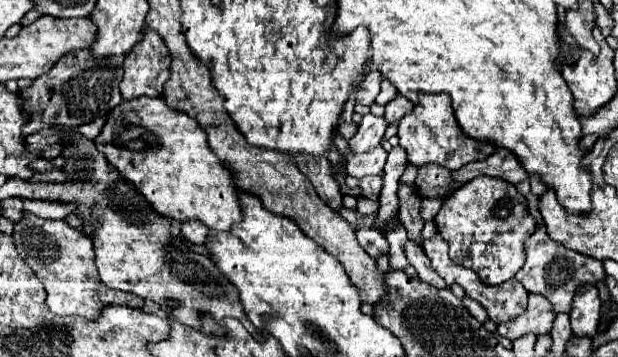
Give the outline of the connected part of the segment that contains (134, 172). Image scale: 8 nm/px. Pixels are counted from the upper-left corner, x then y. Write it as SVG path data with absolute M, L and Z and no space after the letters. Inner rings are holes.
M160 96L122 100L108 112L94 142L158 214L178 222L198 218L208 228L224 232L242 220L234 178L208 148L206 132L184 112L168 108Z

